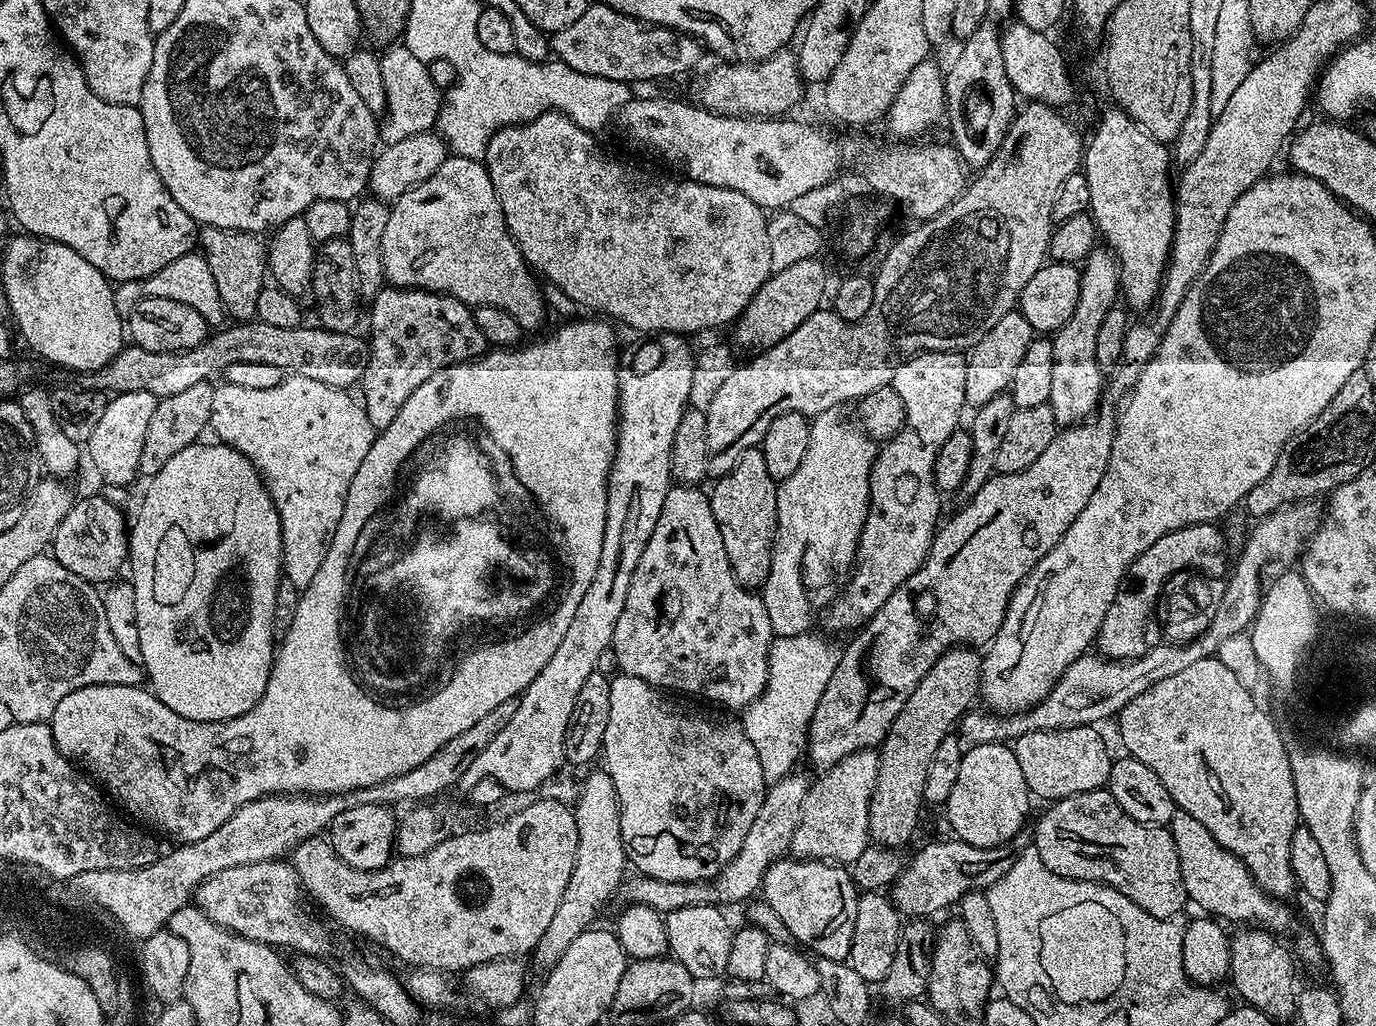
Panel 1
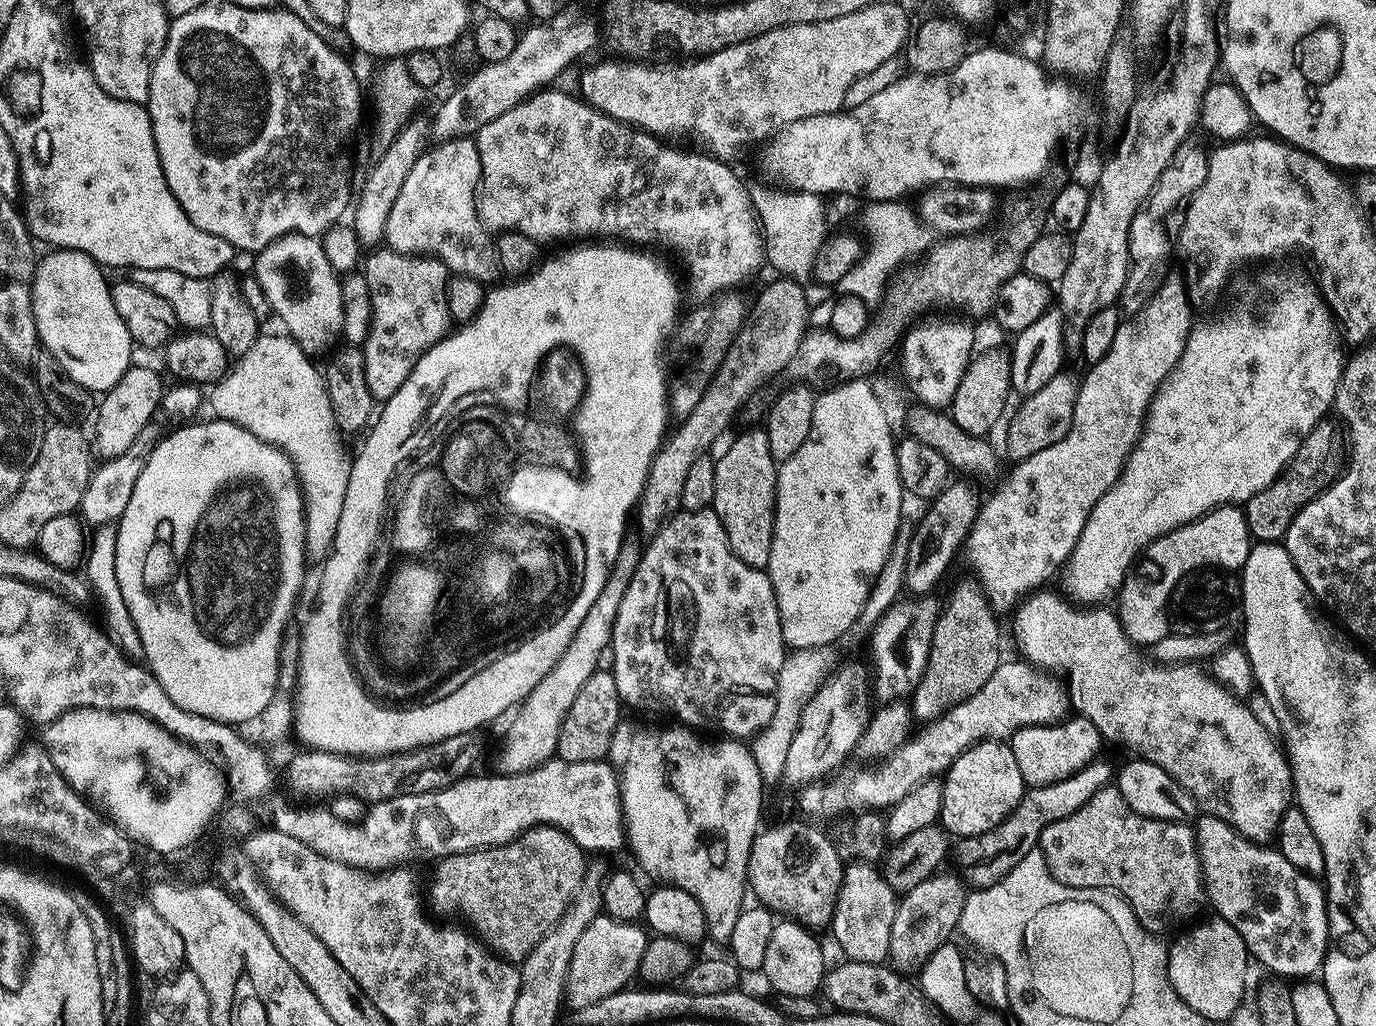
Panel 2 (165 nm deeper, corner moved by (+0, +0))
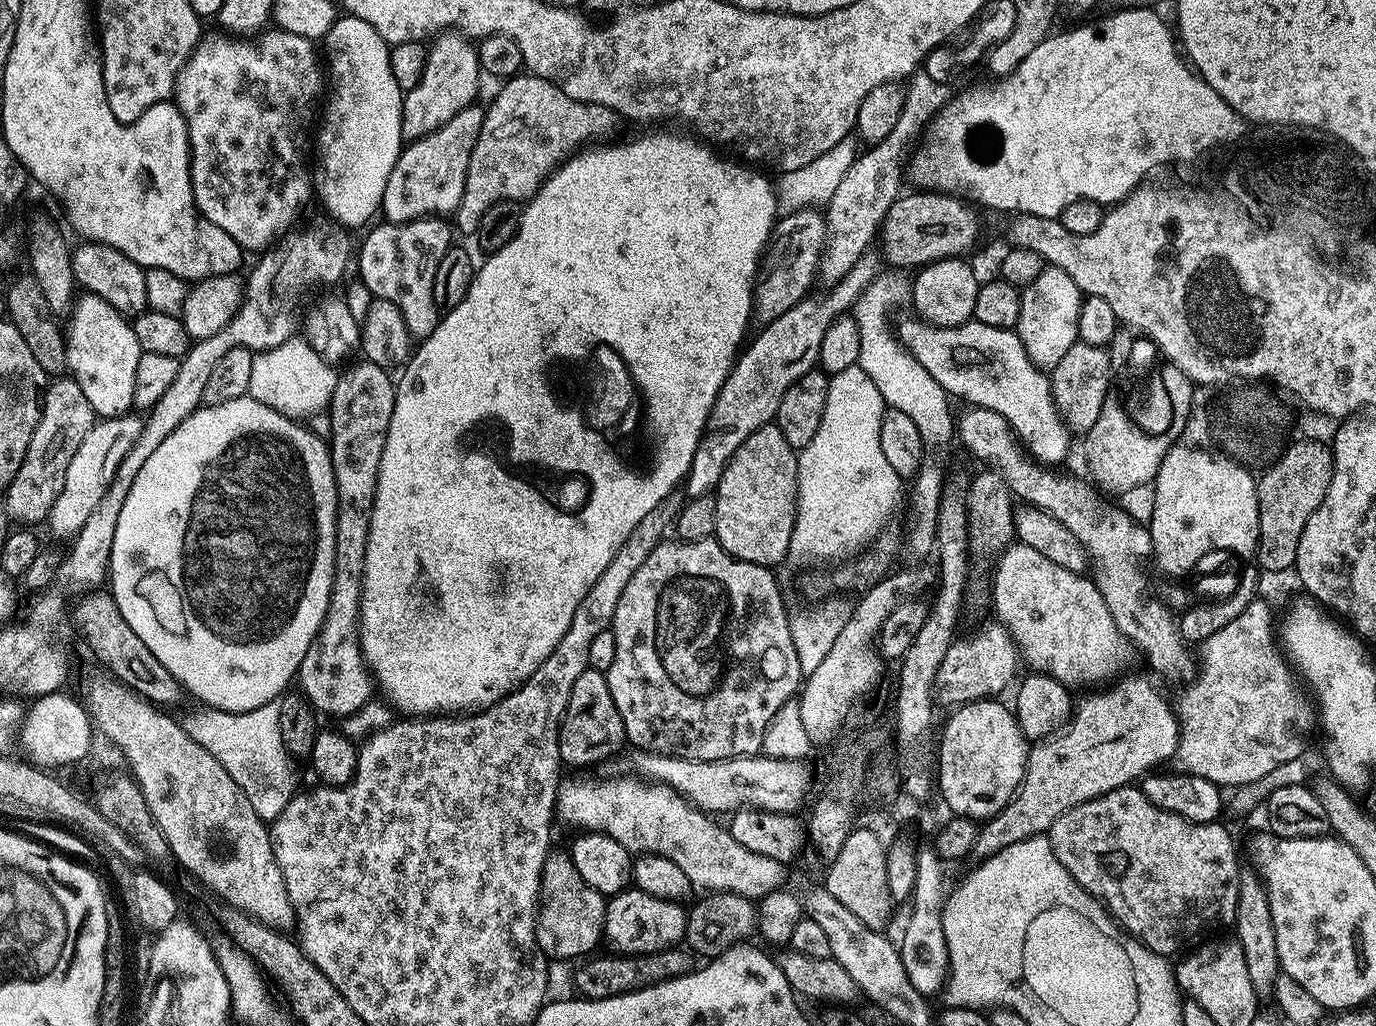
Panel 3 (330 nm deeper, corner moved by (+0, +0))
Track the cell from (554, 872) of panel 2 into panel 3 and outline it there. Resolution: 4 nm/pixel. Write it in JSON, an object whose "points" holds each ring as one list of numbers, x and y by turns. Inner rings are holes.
{"points":[[549,851,540,870,538,907,535,914,536,947,545,957,557,956,560,960,568,960,571,956,587,957,595,953,596,943,601,943,604,935,605,903,605,897,591,888,582,874,578,874,567,851]]}

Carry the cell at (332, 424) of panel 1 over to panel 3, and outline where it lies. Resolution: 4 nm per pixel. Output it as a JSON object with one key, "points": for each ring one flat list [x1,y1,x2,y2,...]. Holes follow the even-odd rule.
{"points":[[289,338,281,345,253,355,248,395,290,420,304,422,307,416,316,416,319,412,321,415,327,409,332,401,337,375,337,369,323,360,307,339]]}

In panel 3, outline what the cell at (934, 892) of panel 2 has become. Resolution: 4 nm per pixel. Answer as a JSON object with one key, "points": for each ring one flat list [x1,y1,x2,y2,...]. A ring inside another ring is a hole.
{"points":[[1126,680,1122,684,1117,683,1110,692,1104,693,1102,696,1092,696,1084,705,1075,709,1074,715,1070,723,1061,731,1059,734,1053,735,1047,742,1040,742,1035,745,1028,753,1028,764,1024,768,1024,781,1020,783,1020,788,1016,791,1015,796,1008,805,1005,806,997,816,989,816,987,820,983,821,979,825,976,833,976,841,973,844,970,856,973,861,979,862,982,860,989,860,994,854,998,854,998,850,1002,850,1006,846,1010,846,1014,842,1022,842,1026,838,1031,836,1039,836,1047,833,1051,829,1052,824,1060,817,1063,812,1069,812,1071,808,1077,808,1079,804,1085,804,1088,800,1098,798,1102,794,1107,792,1113,792,1115,788,1122,788,1133,783,1132,780,1143,777,1154,764,1158,763,1159,760,1164,760,1173,755,1176,751,1177,738,1180,736,1180,725,1176,723,1176,713,1171,707,1168,708,1164,705,1164,700,1147,684,1144,680]]}

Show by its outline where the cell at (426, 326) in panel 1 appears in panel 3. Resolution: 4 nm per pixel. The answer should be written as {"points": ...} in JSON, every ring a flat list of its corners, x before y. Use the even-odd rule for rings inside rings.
{"points":[[440,218,409,220,406,224,380,225,360,244,358,263,360,279,373,297,389,300,398,306,413,341,432,336,440,325,440,307,434,302,434,274,443,256,448,253,448,228]]}

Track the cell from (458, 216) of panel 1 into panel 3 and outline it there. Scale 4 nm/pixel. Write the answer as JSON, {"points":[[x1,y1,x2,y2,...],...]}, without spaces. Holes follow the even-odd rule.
{"points":[[483,107,463,108,450,122,420,140,411,141,401,151,390,171,382,205,383,219,389,224,406,224,409,220,436,218,440,212,452,212,464,196,468,168,473,167,472,152,476,149,480,127,484,121]]}

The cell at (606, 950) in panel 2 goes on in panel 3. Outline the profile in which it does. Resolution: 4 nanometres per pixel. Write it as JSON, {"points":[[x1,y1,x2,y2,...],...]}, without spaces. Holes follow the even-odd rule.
{"points":[[629,886,605,903,603,939,609,940,616,947,613,949,625,956,660,952,683,941,687,921,687,911,679,903,654,898,638,887]]}

